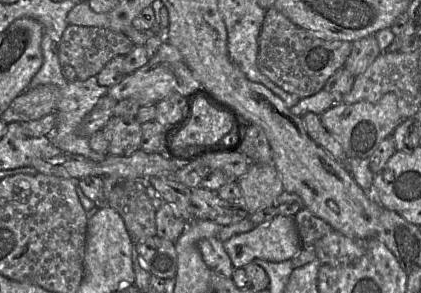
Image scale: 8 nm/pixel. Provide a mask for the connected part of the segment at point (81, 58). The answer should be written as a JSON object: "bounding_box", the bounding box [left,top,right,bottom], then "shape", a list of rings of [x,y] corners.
{"bounding_box":[58,25,134,81],"shape":[[[69,25],[62,35],[58,56],[60,66],[69,65],[74,68],[77,80],[85,81],[96,75],[116,56],[126,56],[134,48],[133,42],[121,32],[114,32],[101,27]]]}

